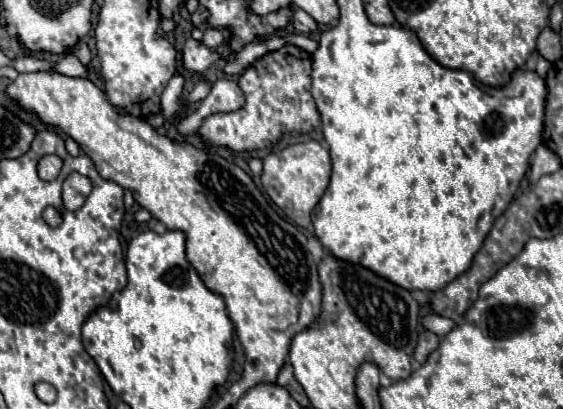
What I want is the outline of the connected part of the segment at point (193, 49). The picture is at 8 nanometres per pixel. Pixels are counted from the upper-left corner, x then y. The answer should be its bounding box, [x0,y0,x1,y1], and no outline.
[181,38,219,72]

